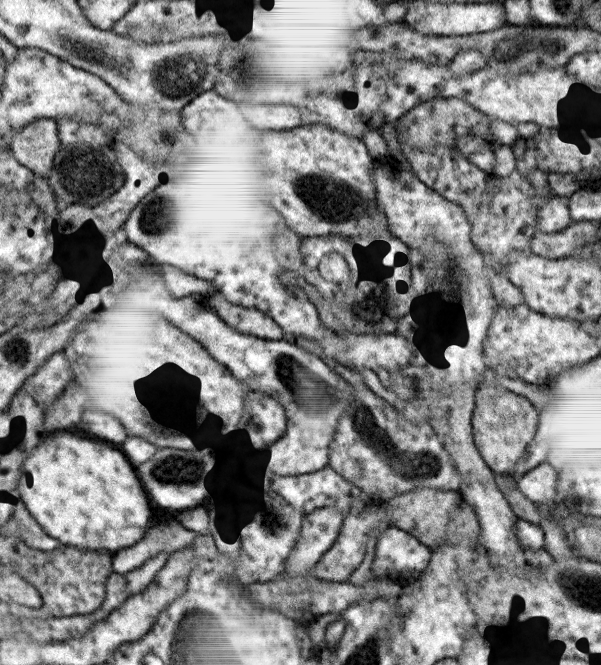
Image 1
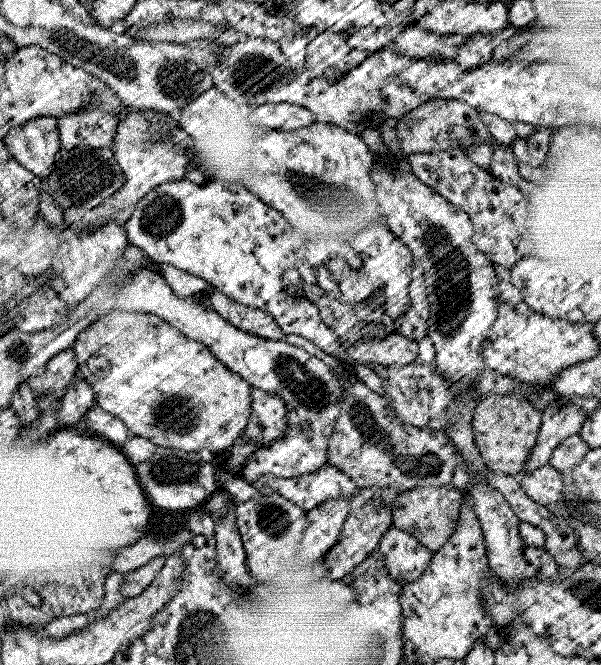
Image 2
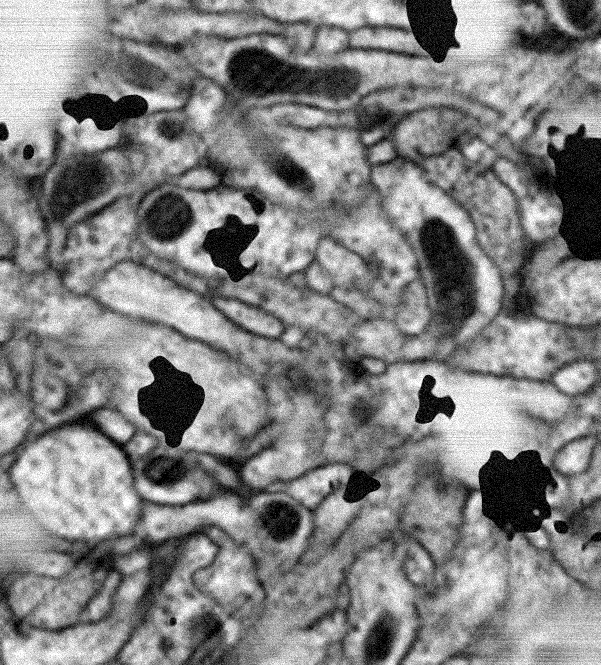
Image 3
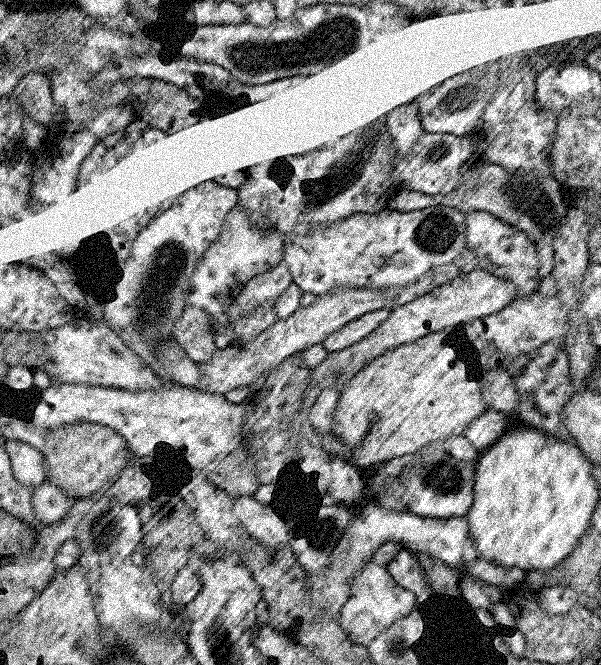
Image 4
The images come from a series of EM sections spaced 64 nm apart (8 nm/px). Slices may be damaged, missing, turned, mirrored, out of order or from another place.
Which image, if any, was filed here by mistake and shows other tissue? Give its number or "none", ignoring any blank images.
none

